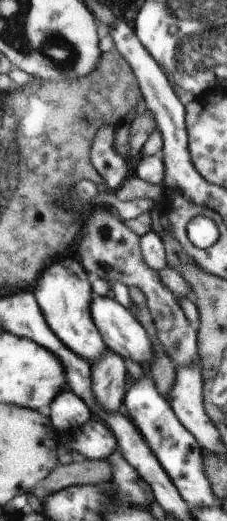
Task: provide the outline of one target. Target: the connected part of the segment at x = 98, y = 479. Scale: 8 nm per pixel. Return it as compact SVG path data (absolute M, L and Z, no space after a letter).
M75 457L69 464L59 465L50 470L32 494L40 501L46 496L71 485L105 485L111 478L109 464L103 460Z

